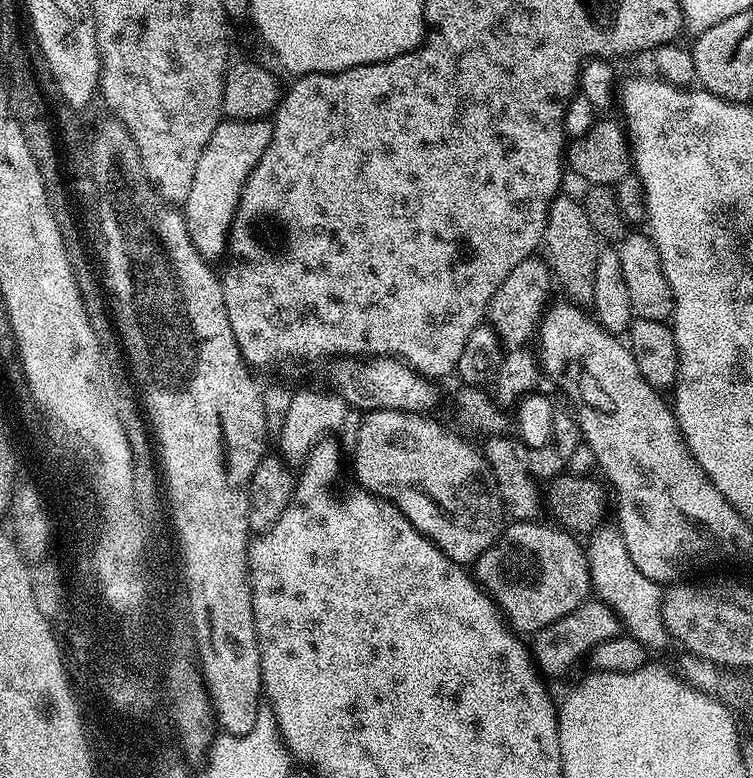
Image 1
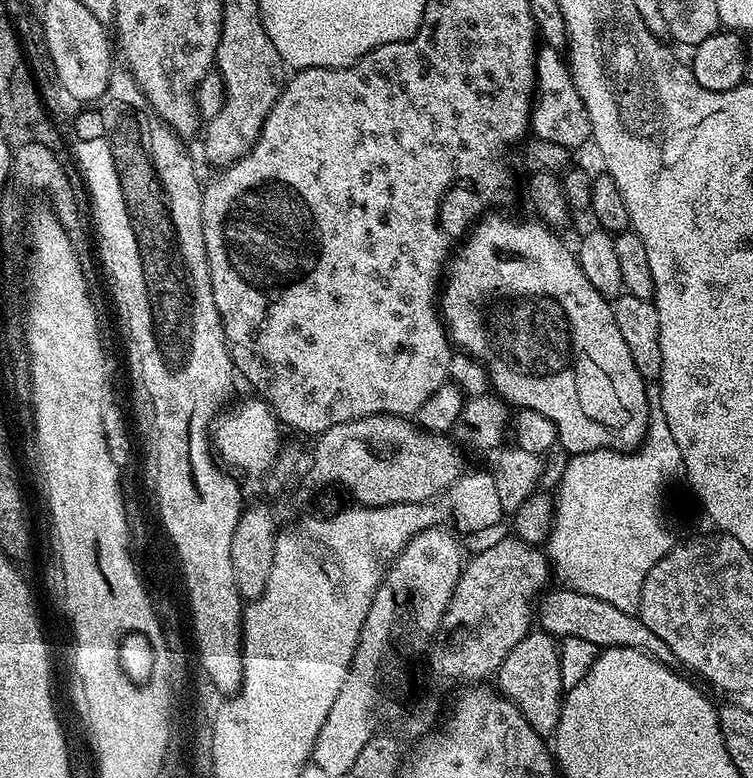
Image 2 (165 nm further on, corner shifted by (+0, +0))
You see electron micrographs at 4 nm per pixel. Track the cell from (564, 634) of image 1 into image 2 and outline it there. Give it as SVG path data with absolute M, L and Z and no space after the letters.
M529 630L526 638L506 654L502 666L494 674L495 687L505 700L509 700L530 722L538 735L548 738L555 733L560 721L560 705L566 695L562 686L562 674L558 670L560 649L557 637L543 630Z

